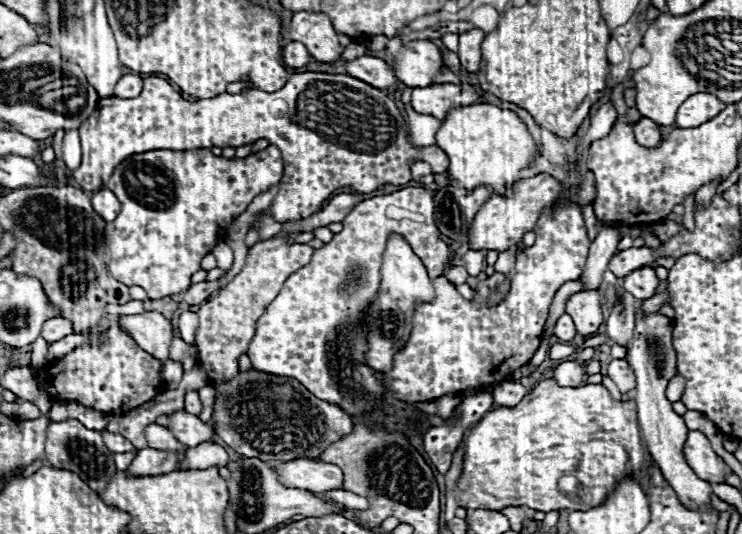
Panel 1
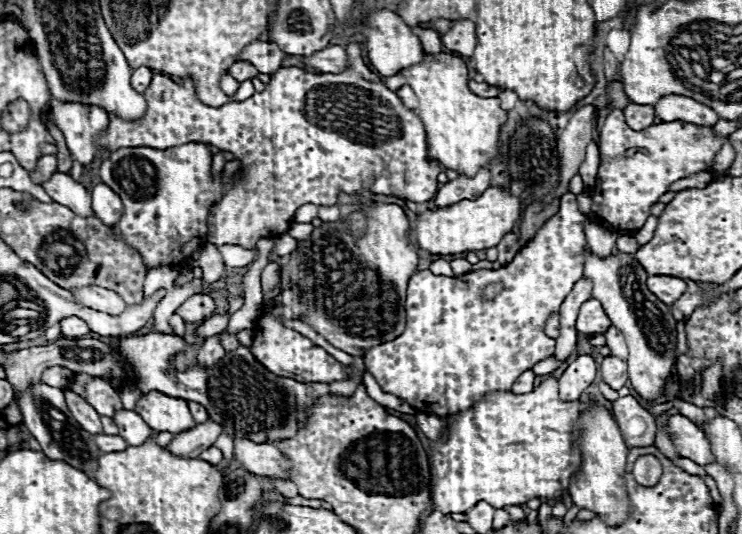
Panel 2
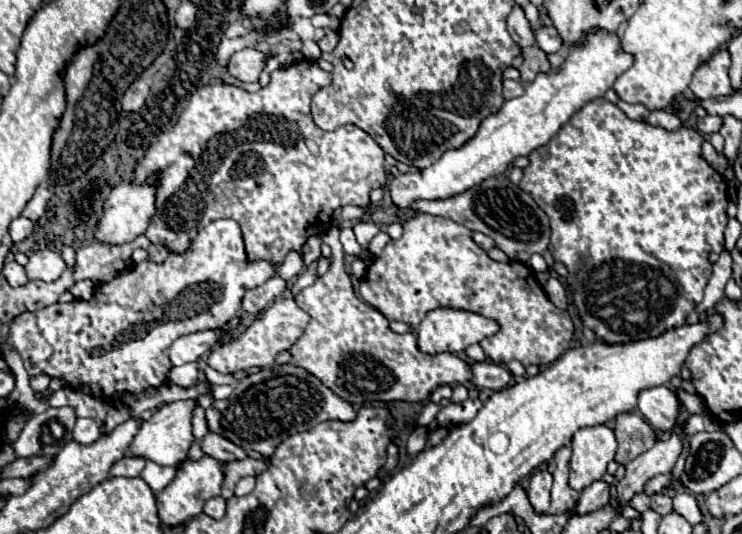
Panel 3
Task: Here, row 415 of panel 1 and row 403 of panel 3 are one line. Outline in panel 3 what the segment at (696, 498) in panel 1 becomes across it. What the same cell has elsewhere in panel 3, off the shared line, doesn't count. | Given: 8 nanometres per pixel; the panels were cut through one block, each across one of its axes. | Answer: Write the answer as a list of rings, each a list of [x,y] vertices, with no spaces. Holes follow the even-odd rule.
[[[656,386],[640,392],[638,408],[646,422],[656,430],[670,430],[678,416],[678,400],[666,386]]]

